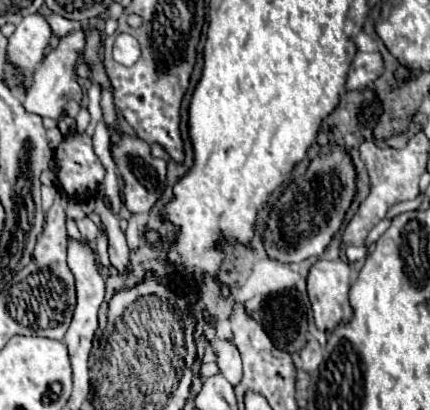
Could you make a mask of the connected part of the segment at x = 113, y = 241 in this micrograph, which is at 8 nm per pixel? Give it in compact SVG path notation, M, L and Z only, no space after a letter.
M94 207L94 213L100 215L106 233L108 233L108 251L110 263L116 267L118 273L126 273L130 267L130 249L126 245L126 237L118 227L118 217L108 207Z

